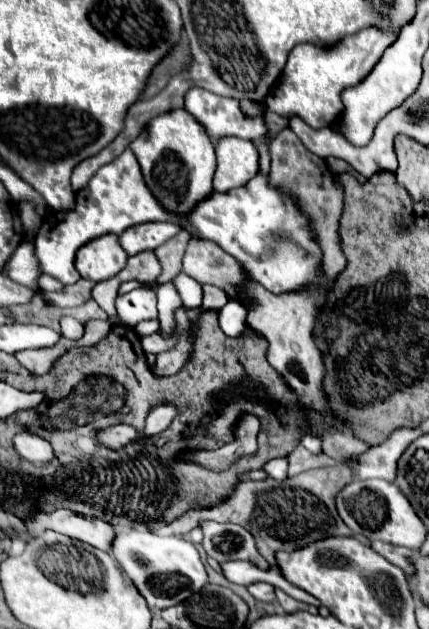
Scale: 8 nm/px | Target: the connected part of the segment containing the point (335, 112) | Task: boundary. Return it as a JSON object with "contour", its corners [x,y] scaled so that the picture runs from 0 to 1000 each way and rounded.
{"contour":[[[874,43],[804,59],[776,78],[748,78],[720,68],[692,72],[674,84],[669,103],[650,129],[632,138],[632,148],[618,154],[613,164],[622,167],[627,176],[641,176],[646,183],[660,186],[697,183],[730,205],[762,202],[800,176],[795,145],[814,135],[832,135],[869,110],[897,75],[907,75],[921,65],[921,59],[925,59],[921,49],[897,49]]]}

